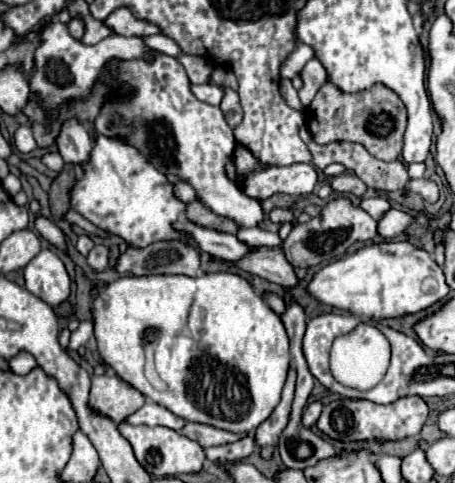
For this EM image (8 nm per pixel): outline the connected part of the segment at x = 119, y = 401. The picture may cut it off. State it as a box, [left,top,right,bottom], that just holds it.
[89,373,145,423]

